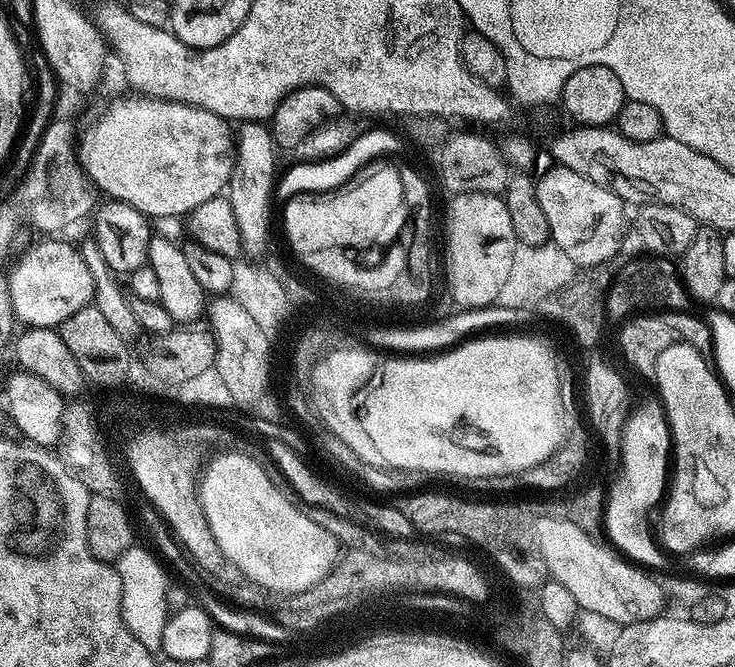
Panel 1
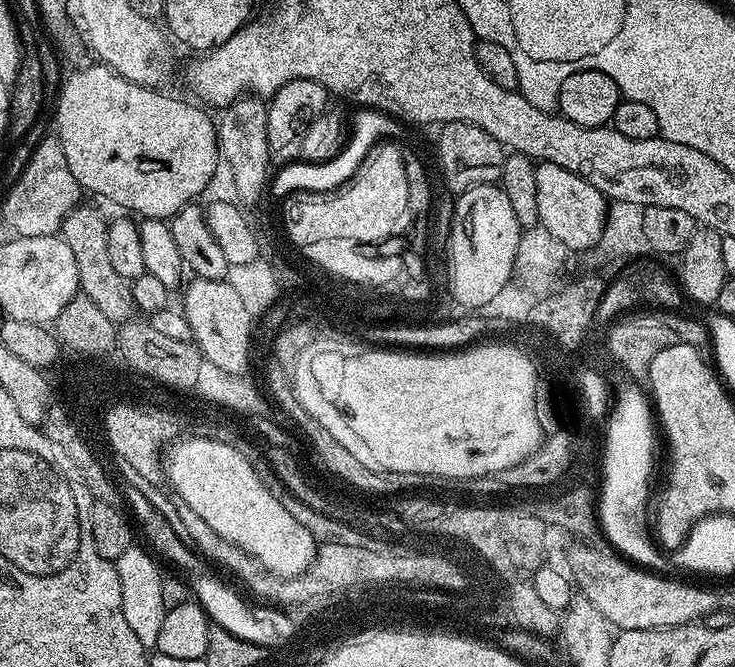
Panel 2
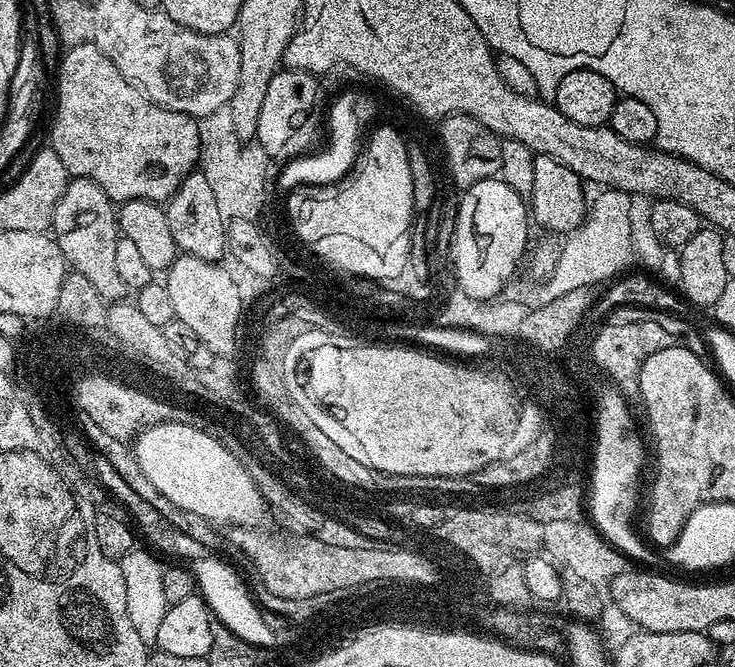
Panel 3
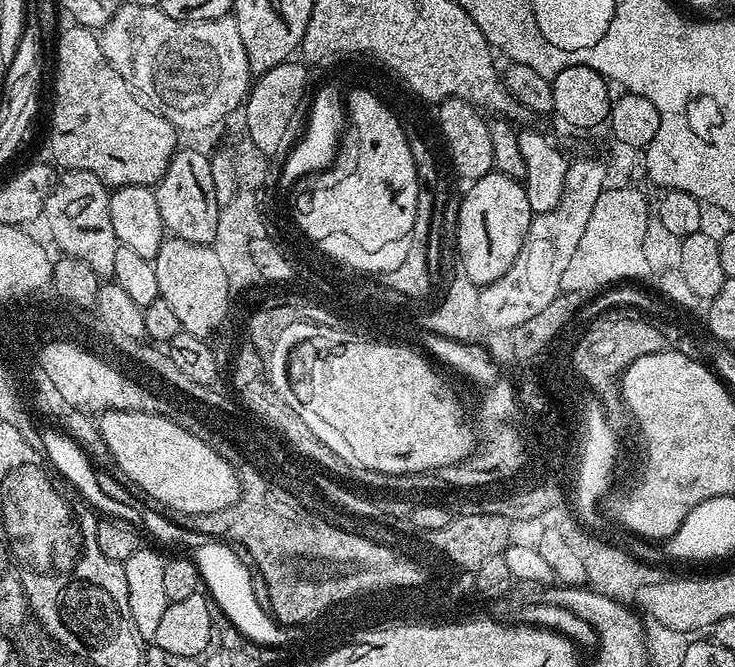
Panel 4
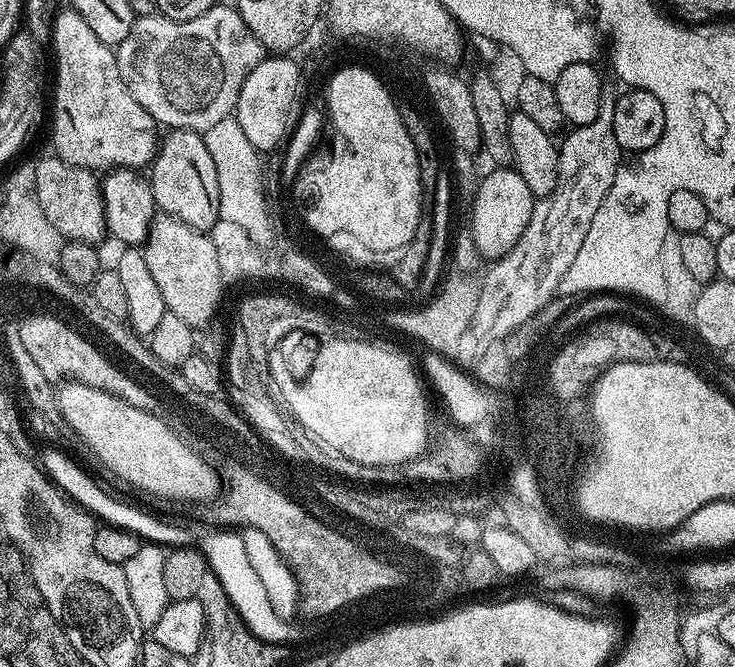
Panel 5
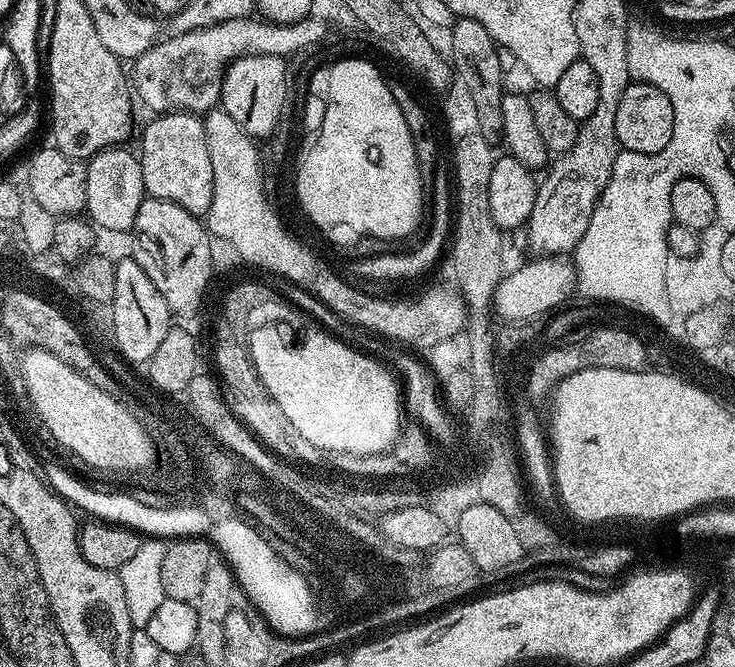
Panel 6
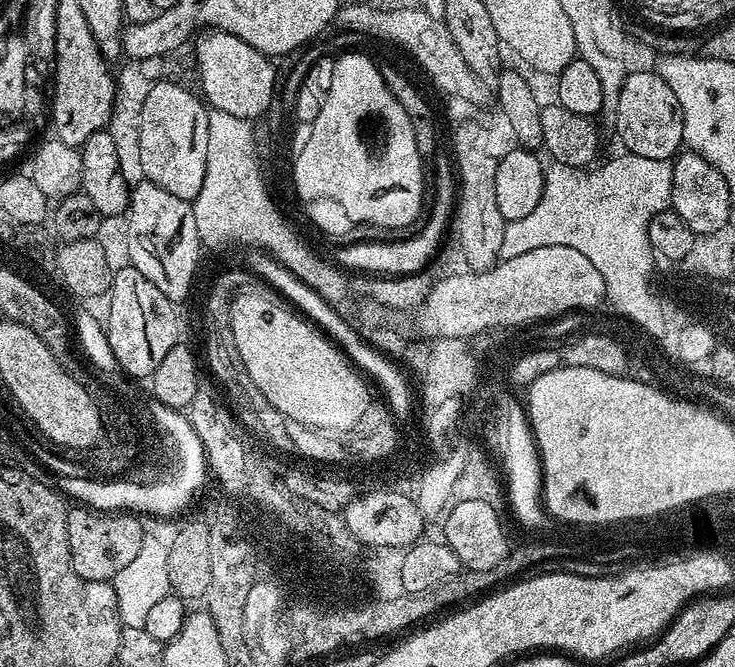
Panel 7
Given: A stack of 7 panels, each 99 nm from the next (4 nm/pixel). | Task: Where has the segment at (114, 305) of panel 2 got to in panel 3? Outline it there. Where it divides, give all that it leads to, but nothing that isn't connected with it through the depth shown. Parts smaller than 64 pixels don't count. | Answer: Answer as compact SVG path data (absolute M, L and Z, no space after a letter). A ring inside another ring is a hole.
M69 179L65 193L54 206L50 232L64 255L67 267L82 274L82 278L86 278L86 282L98 290L105 302L120 302L127 297L124 295L129 295L130 289L118 275L114 255L122 235L118 212L112 199L93 180Z

